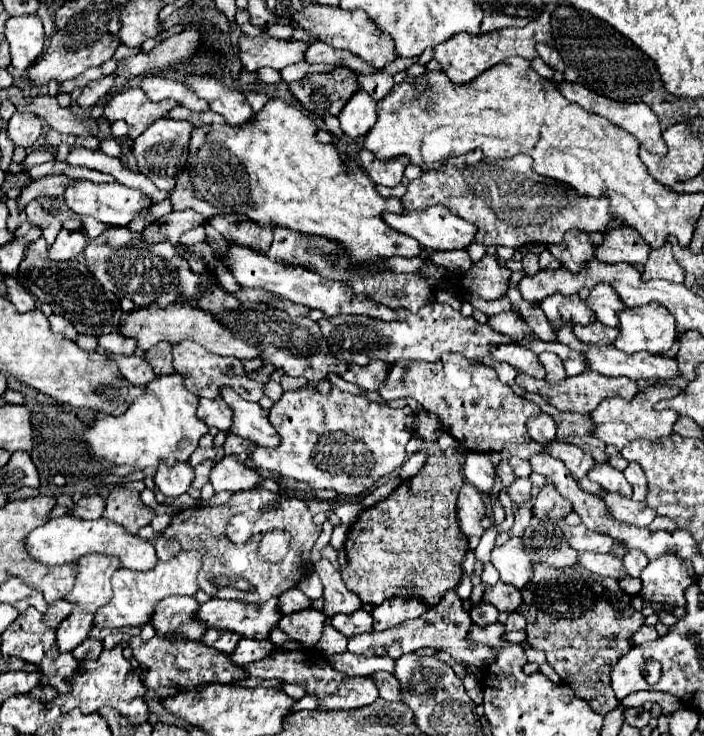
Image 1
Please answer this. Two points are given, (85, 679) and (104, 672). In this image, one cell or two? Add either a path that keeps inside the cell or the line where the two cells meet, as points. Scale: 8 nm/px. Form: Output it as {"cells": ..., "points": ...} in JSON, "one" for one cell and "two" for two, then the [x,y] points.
{"cells":"one","points":[[93,675]]}

